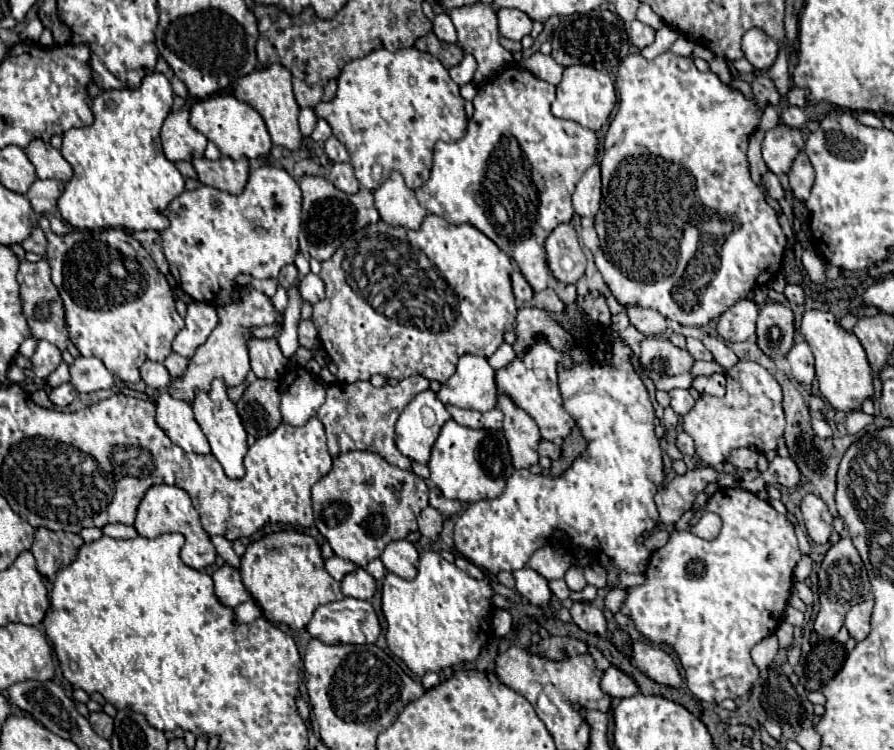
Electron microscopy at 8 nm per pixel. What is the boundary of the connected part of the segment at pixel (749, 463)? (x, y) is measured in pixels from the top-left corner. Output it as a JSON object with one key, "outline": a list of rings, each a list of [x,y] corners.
{"outline":[[[739,448],[739,450],[733,450],[729,454],[727,462],[733,464],[737,470],[755,470],[757,468],[757,458],[759,458],[759,452],[749,450],[749,448]]]}

